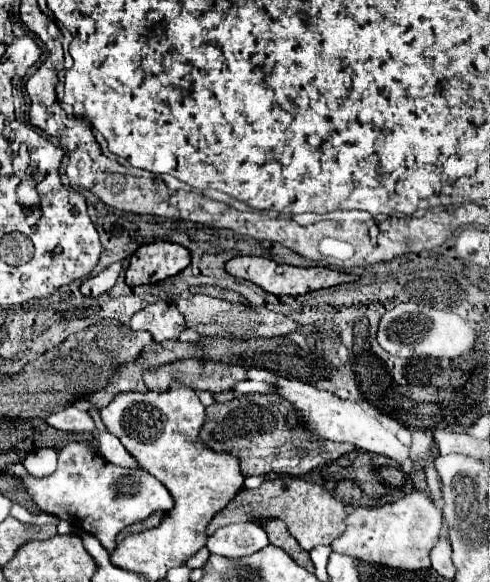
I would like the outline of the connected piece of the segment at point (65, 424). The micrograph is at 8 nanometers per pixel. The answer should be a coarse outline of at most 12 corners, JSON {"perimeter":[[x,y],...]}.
{"perimeter":[[70,405],[46,423],[62,431],[94,431],[90,413]]}

